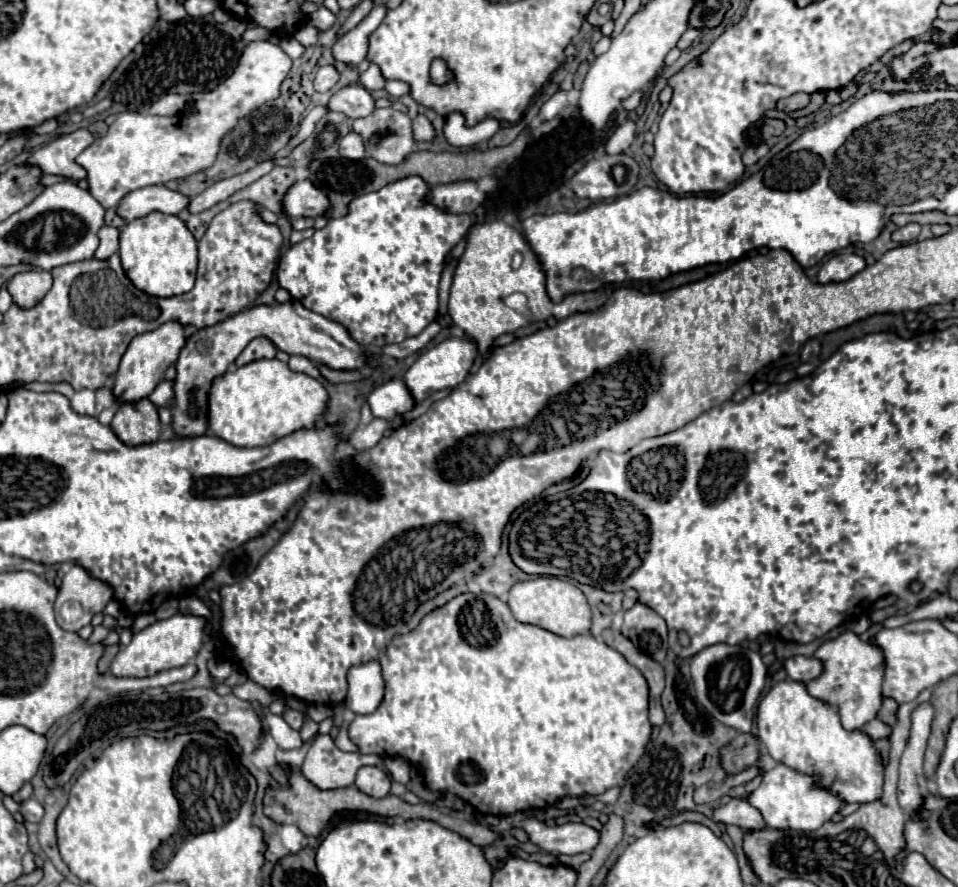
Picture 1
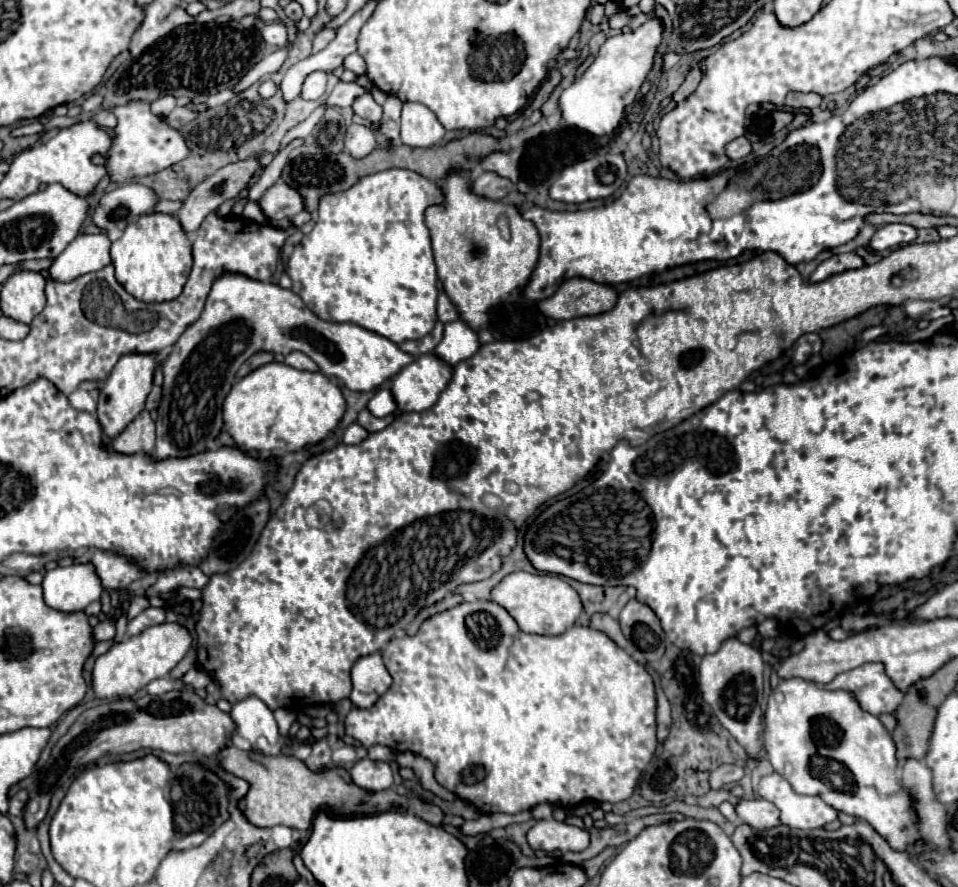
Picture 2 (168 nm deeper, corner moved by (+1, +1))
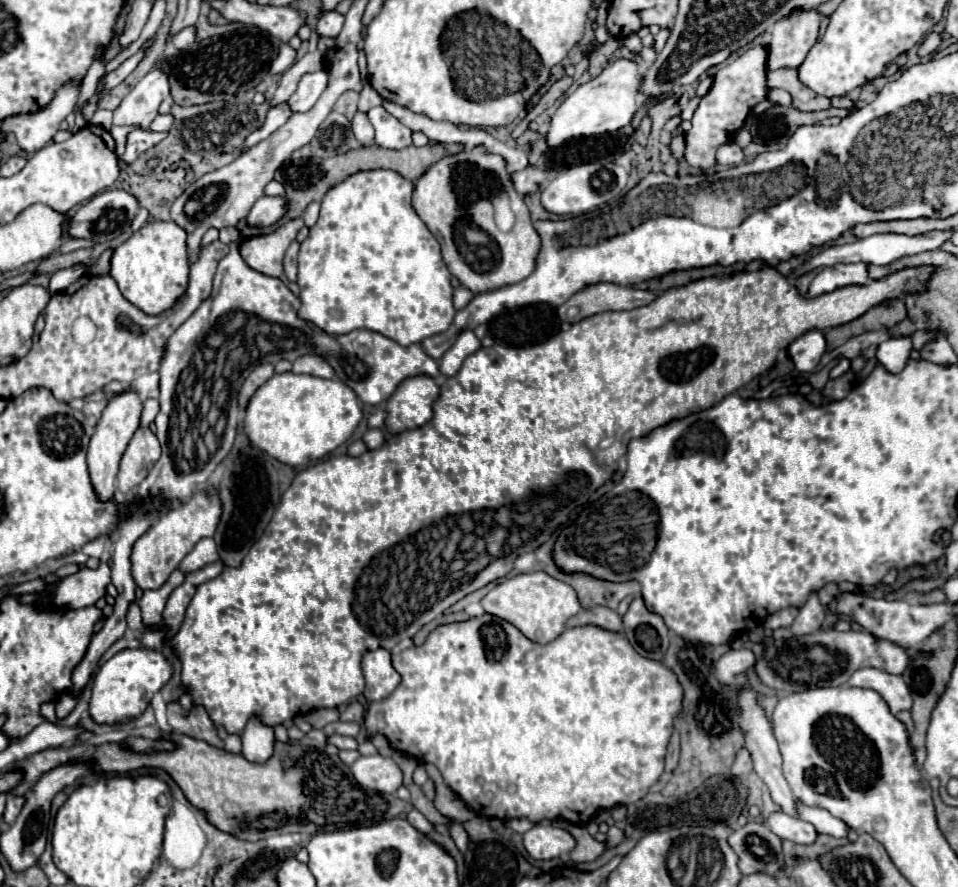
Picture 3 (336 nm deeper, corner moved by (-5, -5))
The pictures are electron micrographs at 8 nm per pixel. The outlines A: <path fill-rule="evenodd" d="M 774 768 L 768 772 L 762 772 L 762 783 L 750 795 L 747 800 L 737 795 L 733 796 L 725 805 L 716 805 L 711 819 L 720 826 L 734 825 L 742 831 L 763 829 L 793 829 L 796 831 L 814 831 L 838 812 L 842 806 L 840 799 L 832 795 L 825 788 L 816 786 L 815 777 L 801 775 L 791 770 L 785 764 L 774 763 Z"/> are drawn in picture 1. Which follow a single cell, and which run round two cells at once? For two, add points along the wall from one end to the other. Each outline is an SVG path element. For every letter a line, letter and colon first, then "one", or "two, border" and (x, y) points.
A: two, border (746, 801), (761, 813), (768, 827)

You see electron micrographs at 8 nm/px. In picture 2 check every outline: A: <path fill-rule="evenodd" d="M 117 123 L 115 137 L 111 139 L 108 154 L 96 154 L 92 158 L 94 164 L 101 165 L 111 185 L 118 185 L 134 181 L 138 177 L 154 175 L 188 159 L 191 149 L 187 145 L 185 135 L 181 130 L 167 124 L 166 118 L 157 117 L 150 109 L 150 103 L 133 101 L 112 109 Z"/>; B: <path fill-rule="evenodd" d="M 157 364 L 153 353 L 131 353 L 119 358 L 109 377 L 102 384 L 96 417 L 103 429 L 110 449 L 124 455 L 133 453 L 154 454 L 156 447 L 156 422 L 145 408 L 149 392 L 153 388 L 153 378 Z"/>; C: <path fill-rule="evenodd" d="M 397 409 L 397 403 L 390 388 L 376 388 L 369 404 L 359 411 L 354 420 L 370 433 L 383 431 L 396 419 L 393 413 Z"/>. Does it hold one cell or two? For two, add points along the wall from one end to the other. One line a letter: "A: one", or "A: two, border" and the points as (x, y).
A: one
B: two, border (143, 407), (126, 425), (108, 441)
C: two, border (366, 407), (374, 416), (382, 417), (392, 414)

